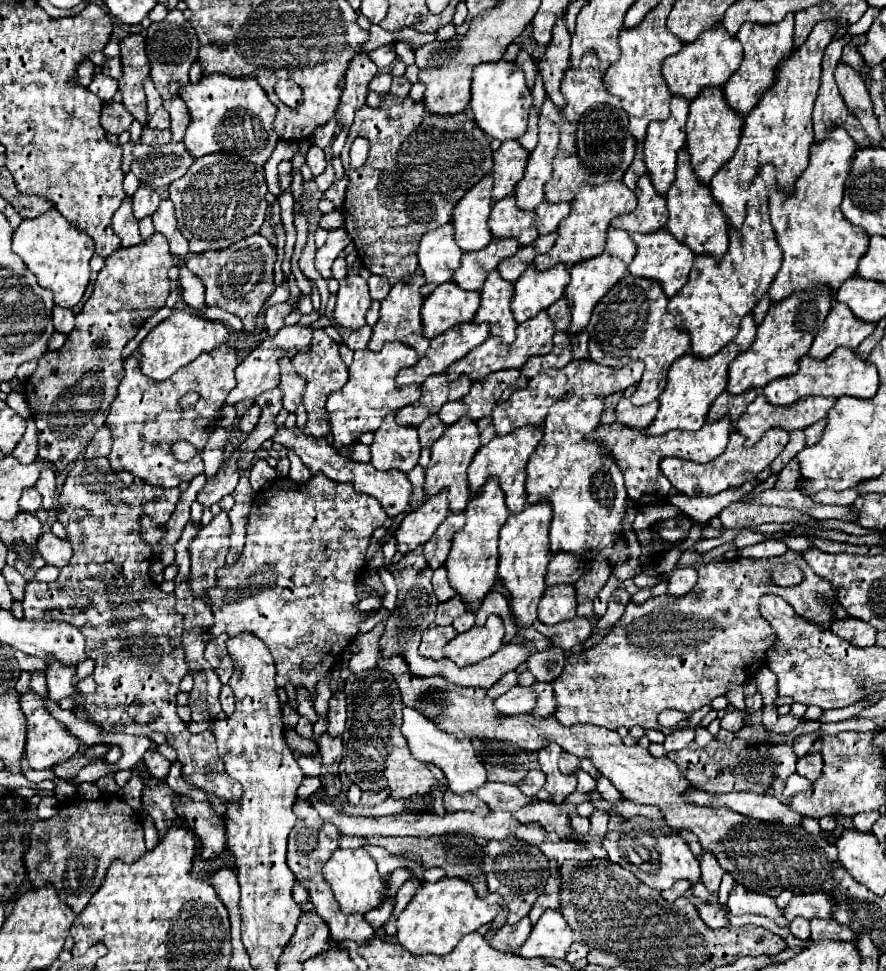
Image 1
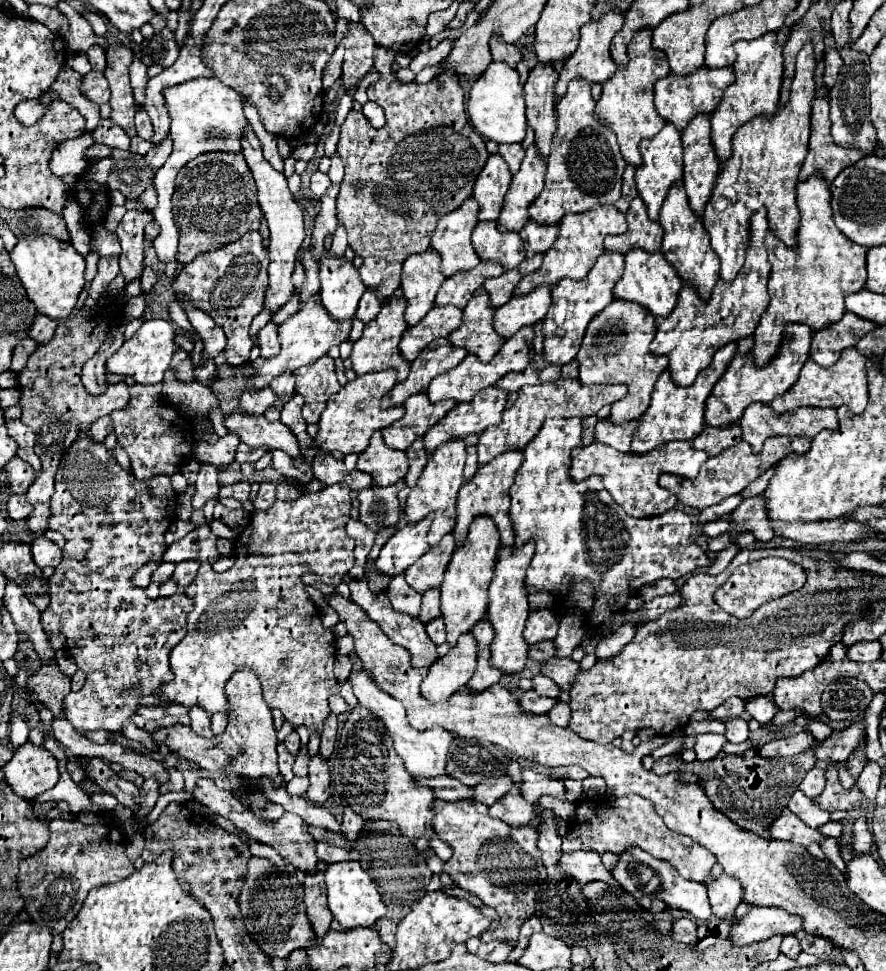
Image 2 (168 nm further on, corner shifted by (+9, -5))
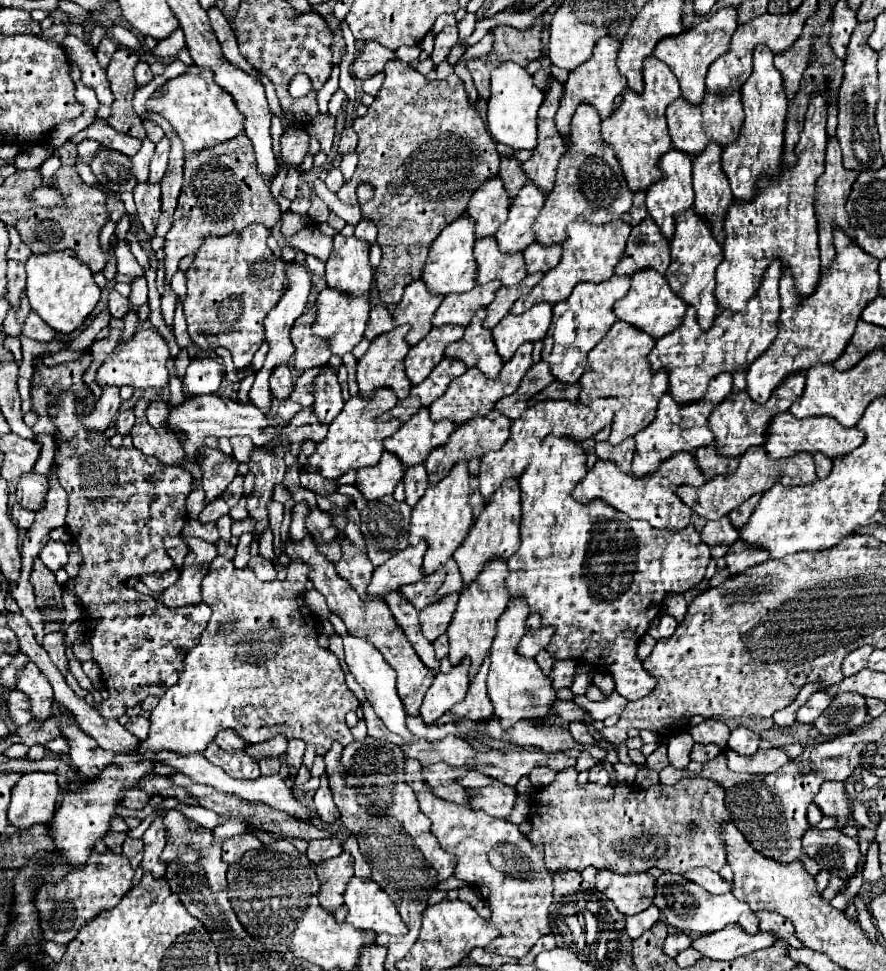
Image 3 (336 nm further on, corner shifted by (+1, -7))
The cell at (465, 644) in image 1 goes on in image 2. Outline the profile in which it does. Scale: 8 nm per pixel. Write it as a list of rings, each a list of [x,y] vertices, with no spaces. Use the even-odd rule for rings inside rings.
[[[471,633],[461,635],[457,645],[429,667],[429,675],[421,683],[421,697],[425,697],[427,701],[449,699],[463,685],[467,685],[471,671],[475,671],[475,663],[477,643]]]

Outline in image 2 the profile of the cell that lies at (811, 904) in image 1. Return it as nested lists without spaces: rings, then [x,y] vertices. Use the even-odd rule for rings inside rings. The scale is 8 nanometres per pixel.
[[[751,907],[747,911],[745,917],[741,917],[729,931],[729,941],[737,947],[743,947],[743,945],[751,945],[751,943],[759,943],[759,941],[765,941],[773,935],[789,935],[789,933],[795,933],[801,929],[801,923],[799,919],[795,919],[795,915],[787,915],[787,911],[779,909],[779,907]]]

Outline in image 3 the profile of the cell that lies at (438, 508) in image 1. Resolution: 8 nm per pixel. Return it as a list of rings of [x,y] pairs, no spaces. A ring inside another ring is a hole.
[[[421,541],[419,545],[415,545],[415,547],[409,545],[403,553],[397,553],[383,565],[375,567],[375,573],[367,587],[367,593],[373,597],[375,595],[383,597],[385,593],[389,593],[393,589],[401,589],[407,583],[419,581],[423,577],[421,561],[423,561],[425,551],[427,551],[427,543]]]

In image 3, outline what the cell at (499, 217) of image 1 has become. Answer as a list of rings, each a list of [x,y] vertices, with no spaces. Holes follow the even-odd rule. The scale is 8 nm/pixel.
[[[481,237],[475,241],[475,259],[479,267],[477,283],[501,279],[503,285],[517,285],[527,277],[523,253],[503,253],[495,237]]]

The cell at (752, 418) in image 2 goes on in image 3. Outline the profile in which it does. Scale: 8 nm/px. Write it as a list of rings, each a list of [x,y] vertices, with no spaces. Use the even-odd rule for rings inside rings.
[[[777,413],[771,419],[771,425],[767,425],[767,437],[765,437],[763,449],[767,451],[767,455],[771,459],[783,459],[783,457],[795,455],[799,451],[809,451],[809,453],[821,451],[827,457],[837,457],[837,455],[845,455],[845,453],[853,451],[855,447],[859,447],[863,443],[863,439],[865,439],[865,435],[859,429],[855,429],[855,427],[845,429],[833,417],[827,417],[827,415],[797,419],[791,413]]]

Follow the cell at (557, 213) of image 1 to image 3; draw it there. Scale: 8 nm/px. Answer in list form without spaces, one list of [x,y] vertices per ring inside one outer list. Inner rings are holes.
[[[537,241],[523,251],[527,271],[537,273],[537,271],[549,271],[553,269],[559,259],[561,259],[561,245],[539,245]]]

